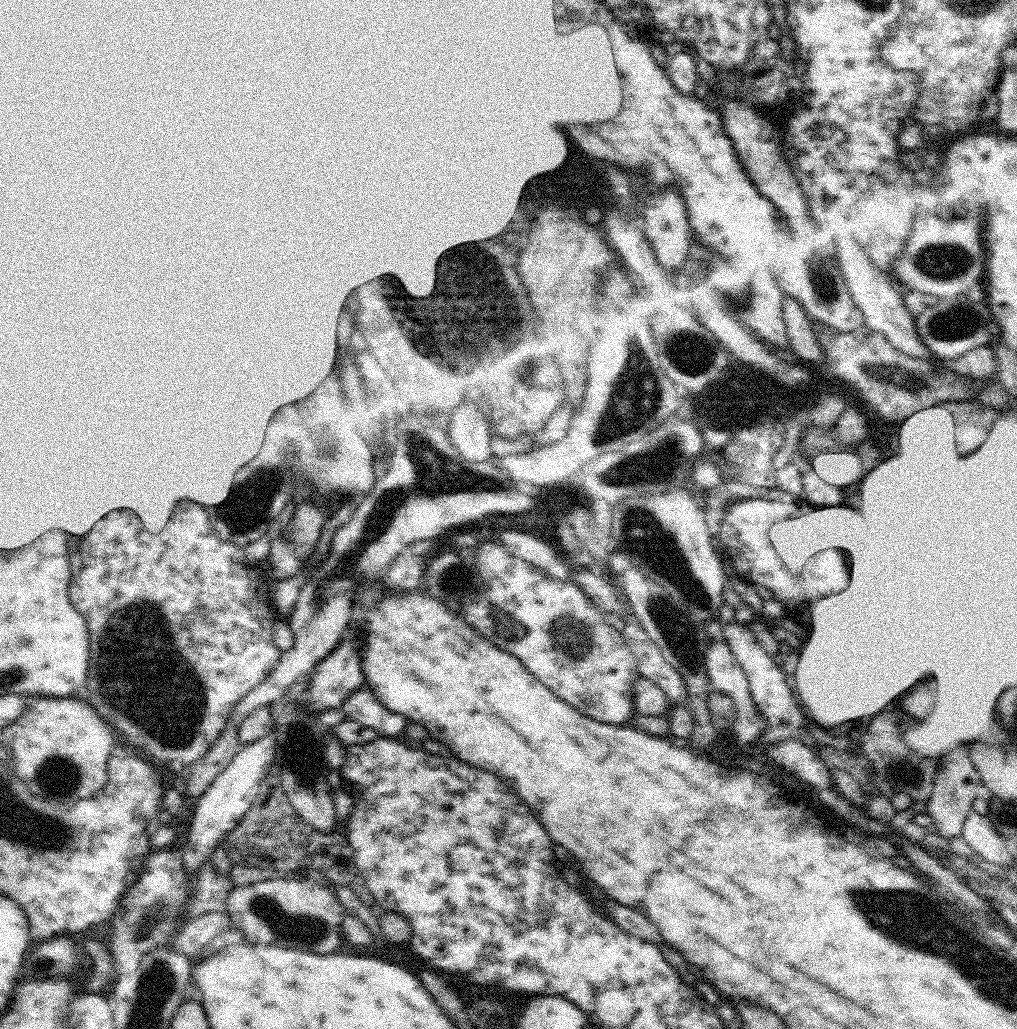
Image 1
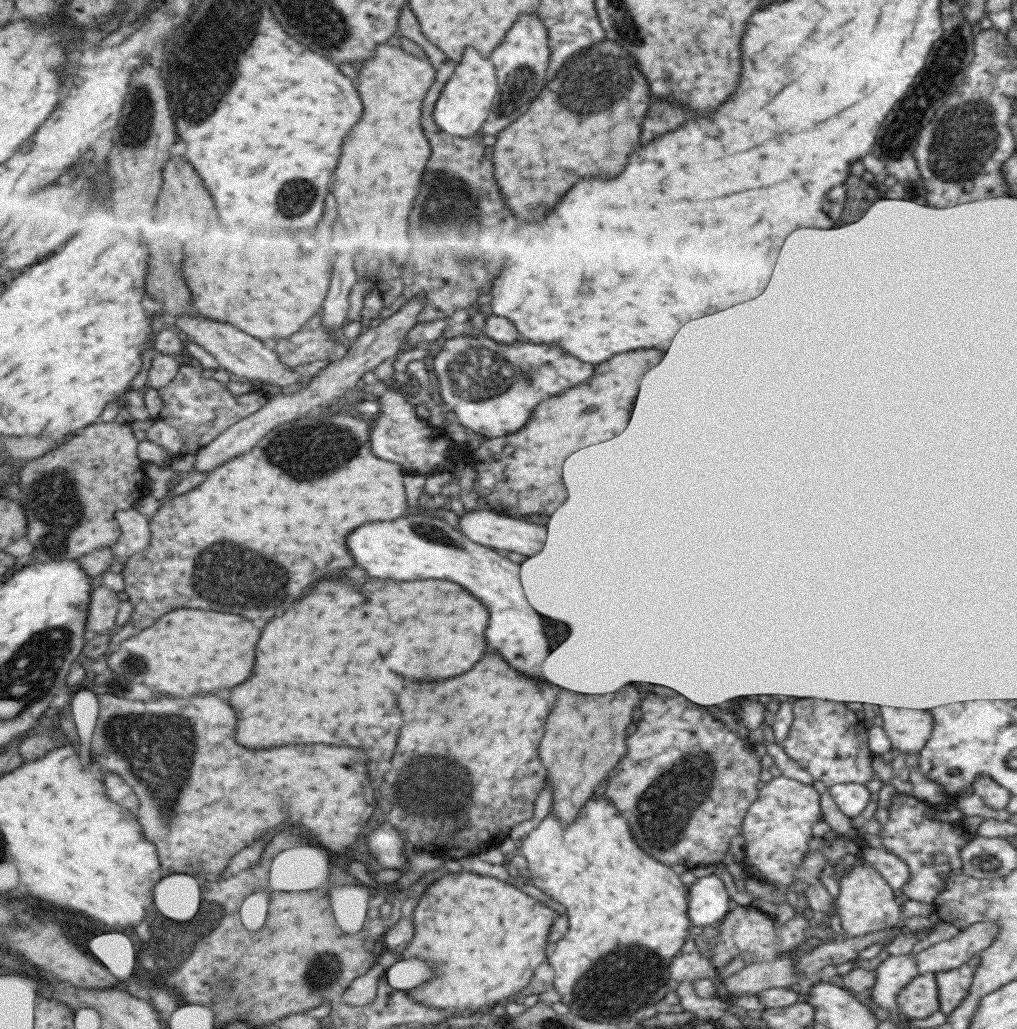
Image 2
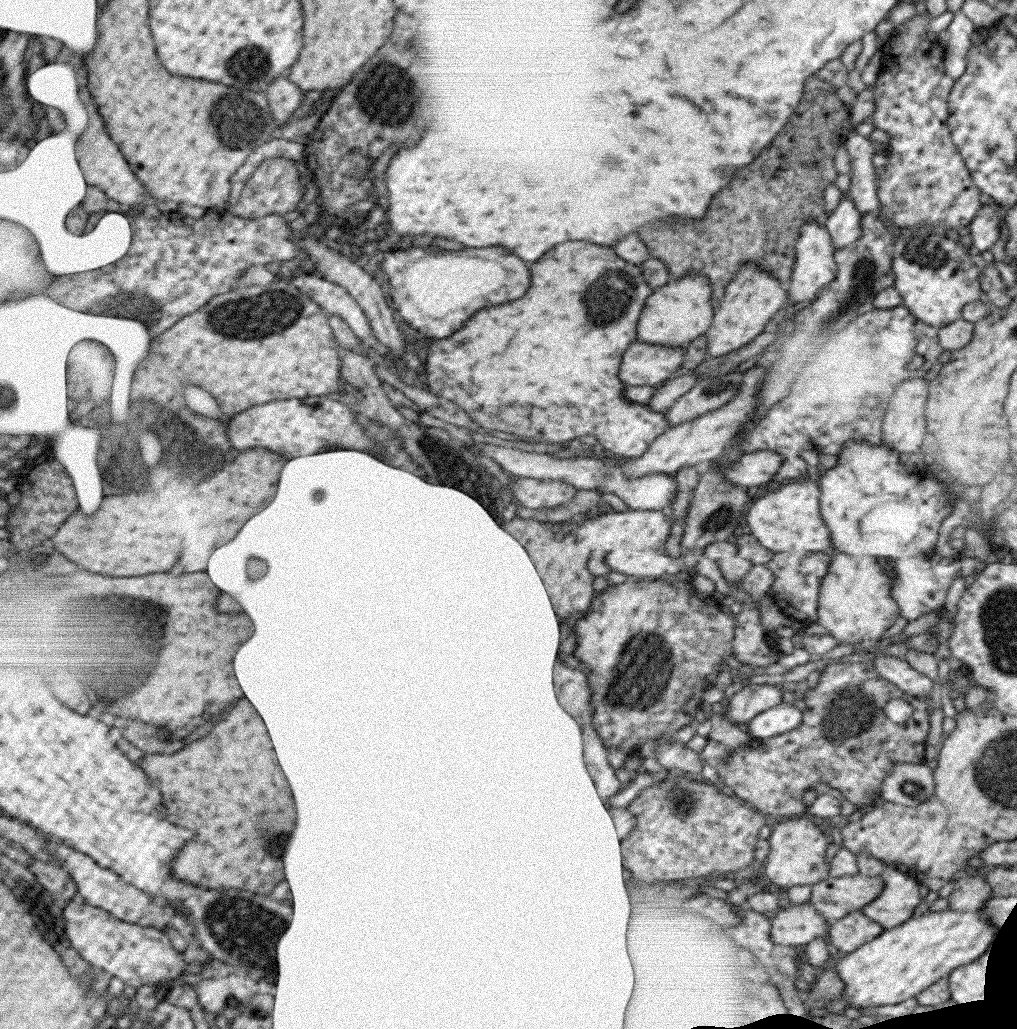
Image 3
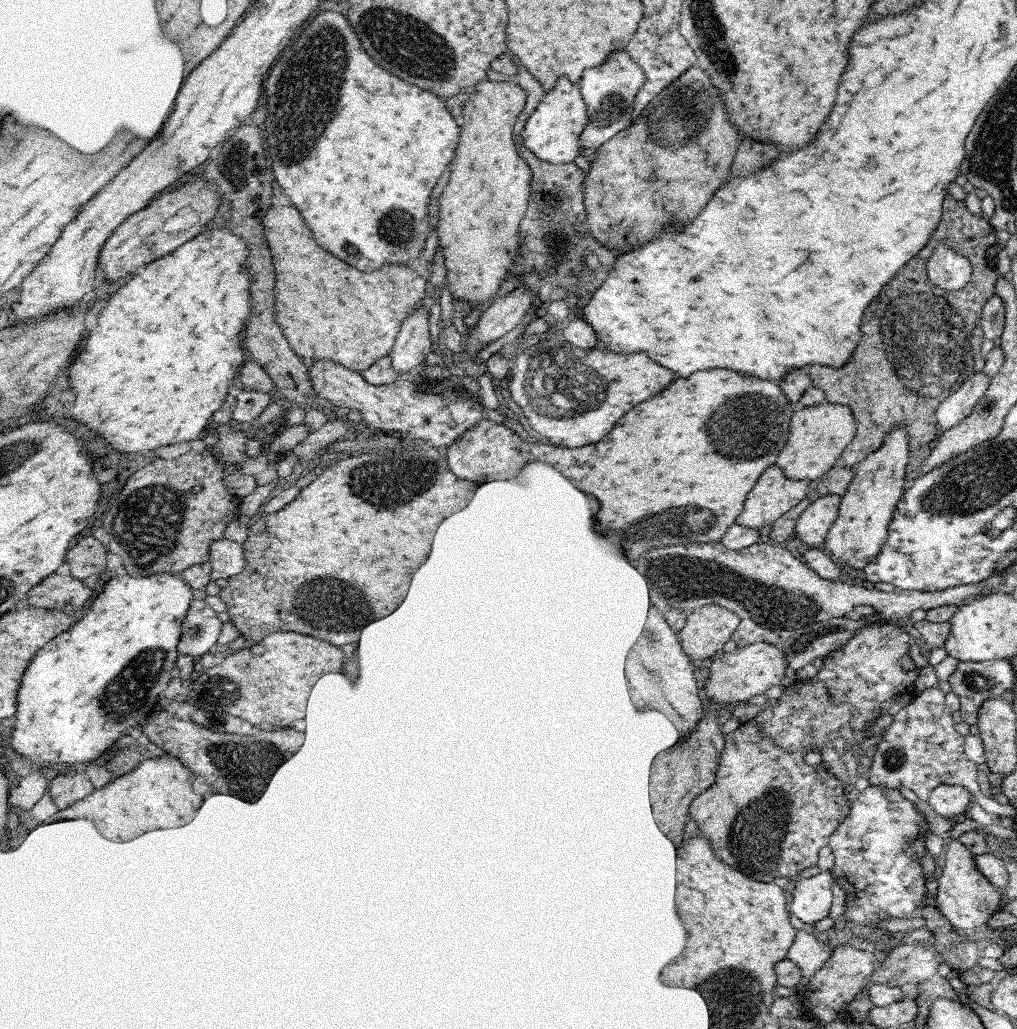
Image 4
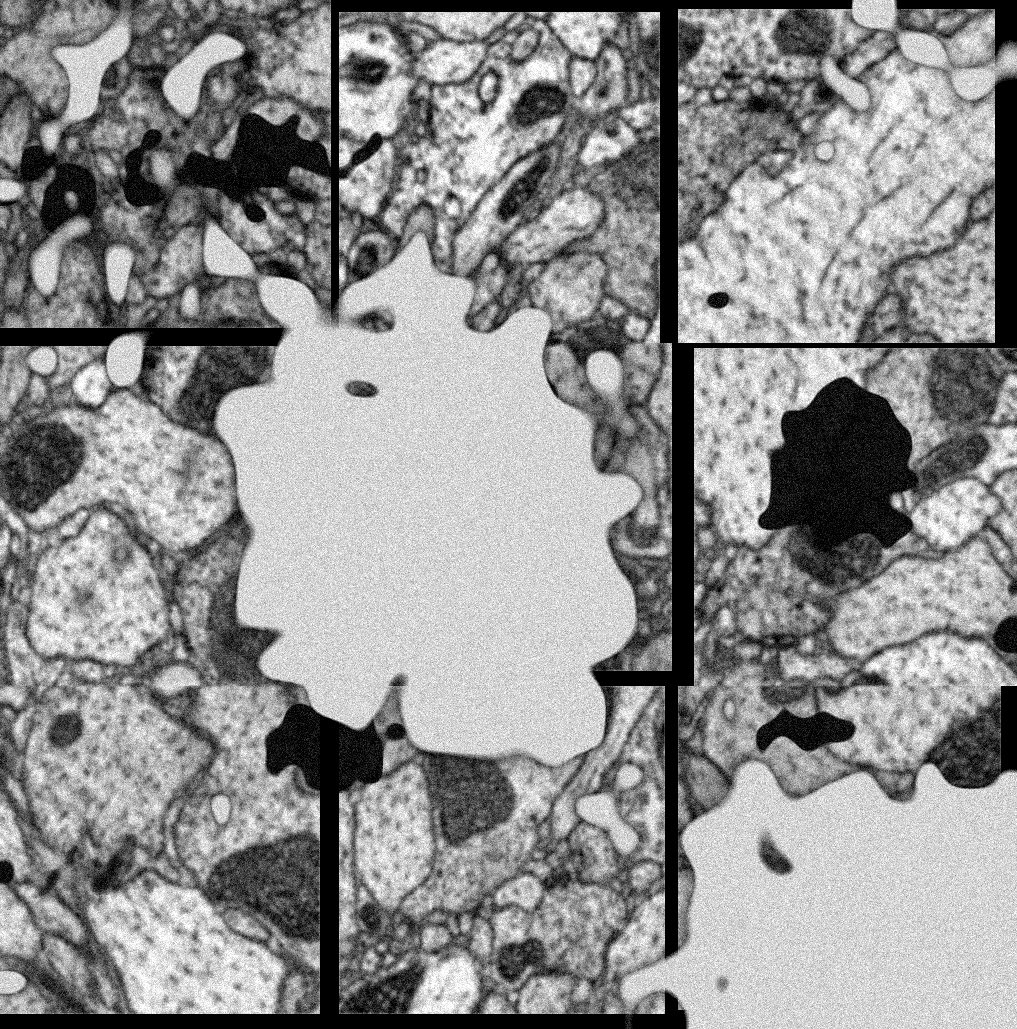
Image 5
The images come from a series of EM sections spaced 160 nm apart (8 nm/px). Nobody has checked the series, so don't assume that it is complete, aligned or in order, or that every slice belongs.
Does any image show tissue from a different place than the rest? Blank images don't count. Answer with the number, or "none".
1

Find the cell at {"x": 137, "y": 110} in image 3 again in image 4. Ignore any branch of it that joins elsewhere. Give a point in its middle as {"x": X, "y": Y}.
{"x": 329, "y": 309}

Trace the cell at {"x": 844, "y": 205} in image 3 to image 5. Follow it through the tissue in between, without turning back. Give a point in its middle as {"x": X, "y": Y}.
{"x": 641, "y": 115}

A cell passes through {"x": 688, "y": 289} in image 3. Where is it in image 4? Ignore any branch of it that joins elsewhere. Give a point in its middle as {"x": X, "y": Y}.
{"x": 818, "y": 433}

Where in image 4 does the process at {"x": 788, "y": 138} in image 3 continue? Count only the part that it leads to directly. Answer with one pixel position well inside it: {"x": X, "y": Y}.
{"x": 916, "y": 340}

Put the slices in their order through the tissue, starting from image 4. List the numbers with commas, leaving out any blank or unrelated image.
4, 2, 5, 3

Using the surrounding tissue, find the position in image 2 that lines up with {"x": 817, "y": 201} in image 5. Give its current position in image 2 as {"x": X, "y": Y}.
{"x": 788, "y": 151}

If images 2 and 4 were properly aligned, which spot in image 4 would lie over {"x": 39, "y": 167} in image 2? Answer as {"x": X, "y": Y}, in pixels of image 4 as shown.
{"x": 131, "y": 194}

